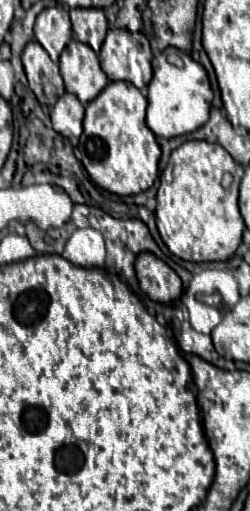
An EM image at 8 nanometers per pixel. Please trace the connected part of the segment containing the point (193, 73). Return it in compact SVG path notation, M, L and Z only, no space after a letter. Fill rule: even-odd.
M167 48L153 58L153 80L149 82L147 100L149 100L147 126L151 128L151 132L155 136L175 138L201 128L209 120L209 106L213 100L213 92L211 92L207 72L199 62L195 62L189 54L181 50ZM171 54L179 56L185 62L185 66L177 68L175 64L171 64L169 62Z

